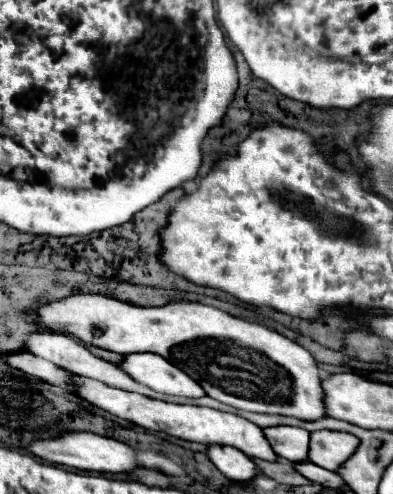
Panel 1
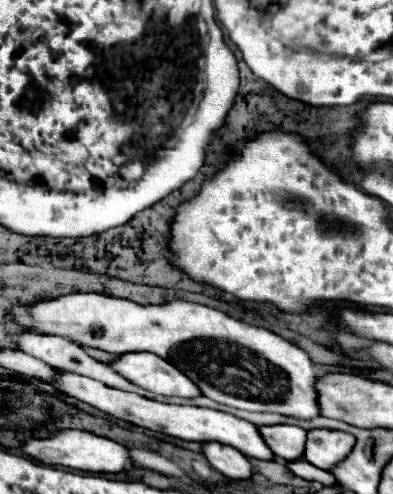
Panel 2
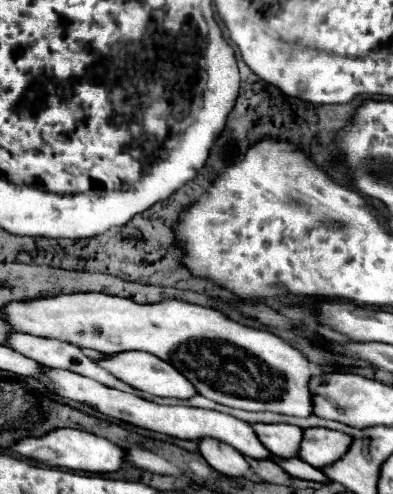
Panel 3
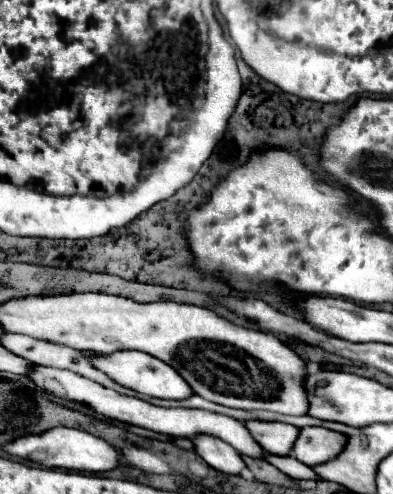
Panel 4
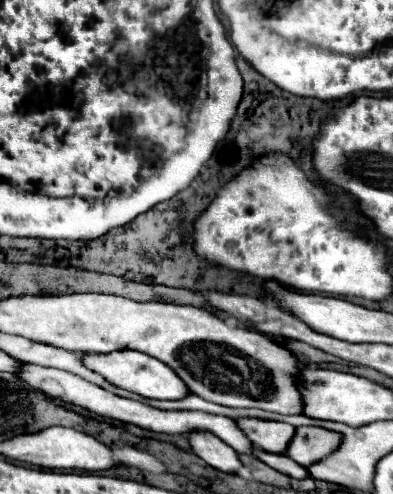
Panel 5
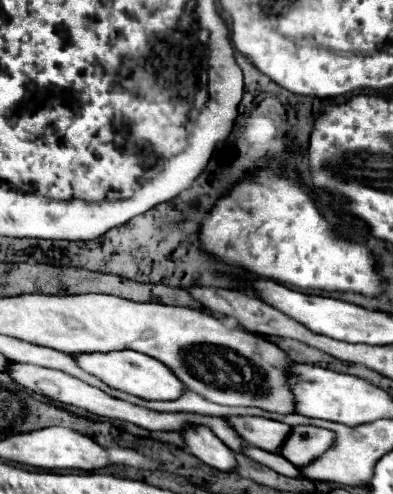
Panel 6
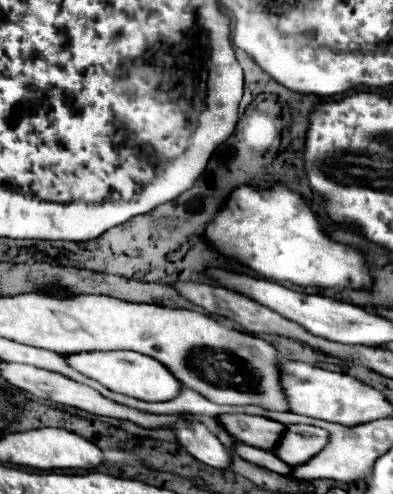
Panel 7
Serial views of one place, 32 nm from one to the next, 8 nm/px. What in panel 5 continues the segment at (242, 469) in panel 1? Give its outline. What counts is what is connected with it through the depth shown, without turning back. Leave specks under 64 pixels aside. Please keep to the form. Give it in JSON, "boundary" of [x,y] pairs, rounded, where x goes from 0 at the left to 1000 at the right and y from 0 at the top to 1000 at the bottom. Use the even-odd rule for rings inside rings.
{"boundary":[[[519,870],[483,874],[478,895],[483,895],[483,915],[494,915],[529,943],[560,955],[606,955],[616,943],[606,919],[560,887],[550,887],[539,874],[519,874]]]}

